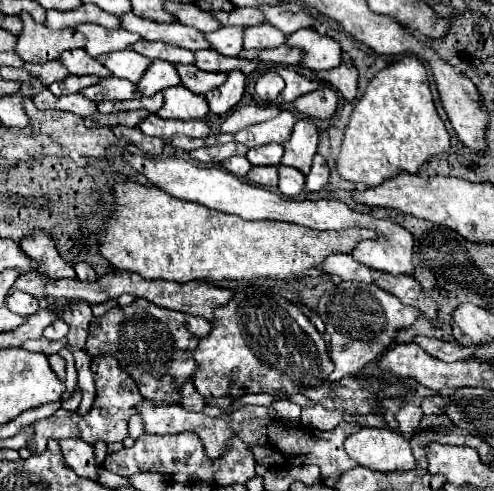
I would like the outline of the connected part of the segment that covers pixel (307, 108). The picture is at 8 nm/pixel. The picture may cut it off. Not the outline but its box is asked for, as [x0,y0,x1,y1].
[294,87,338,119]

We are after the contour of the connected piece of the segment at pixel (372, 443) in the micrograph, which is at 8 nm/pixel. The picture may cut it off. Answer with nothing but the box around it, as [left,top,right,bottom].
[344,427,416,471]

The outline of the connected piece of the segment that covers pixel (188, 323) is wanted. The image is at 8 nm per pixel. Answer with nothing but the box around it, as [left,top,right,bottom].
[86,299,212,403]

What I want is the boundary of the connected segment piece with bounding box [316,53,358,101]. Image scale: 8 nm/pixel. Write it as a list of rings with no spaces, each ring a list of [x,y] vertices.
[[[342,53],[342,63],[336,69],[328,69],[328,71],[318,71],[316,73],[320,81],[330,83],[336,91],[342,93],[344,99],[352,101],[356,97],[356,79],[358,79],[358,71],[354,69],[350,57],[346,53]]]

